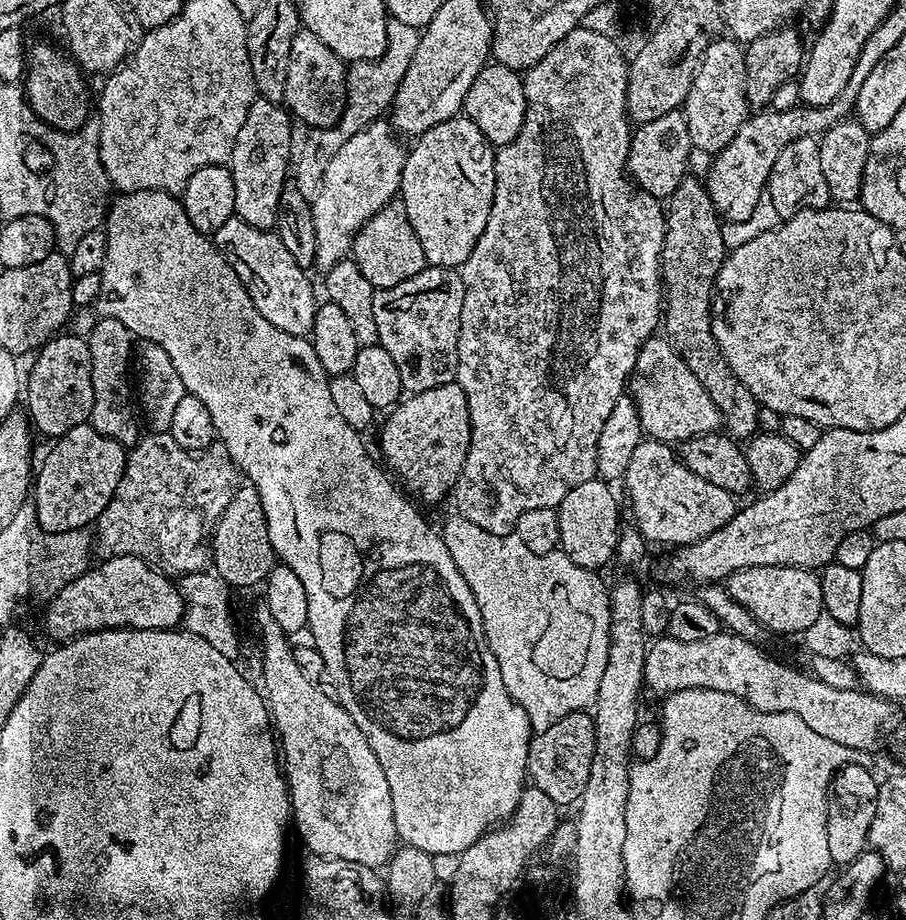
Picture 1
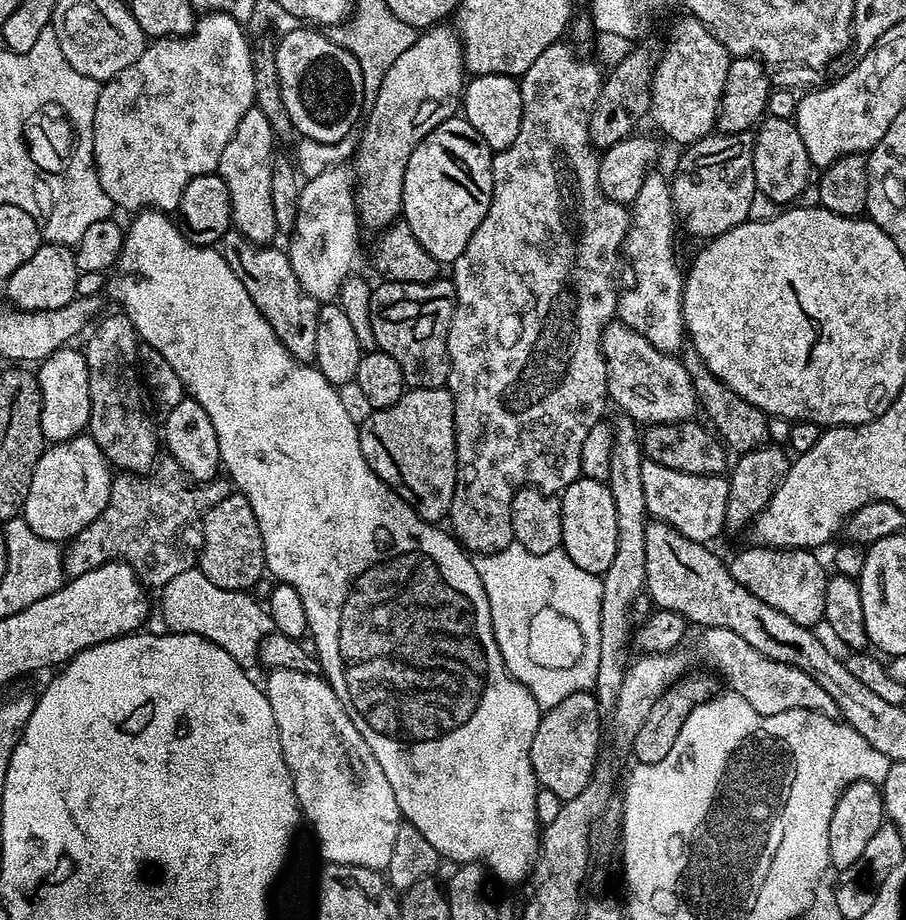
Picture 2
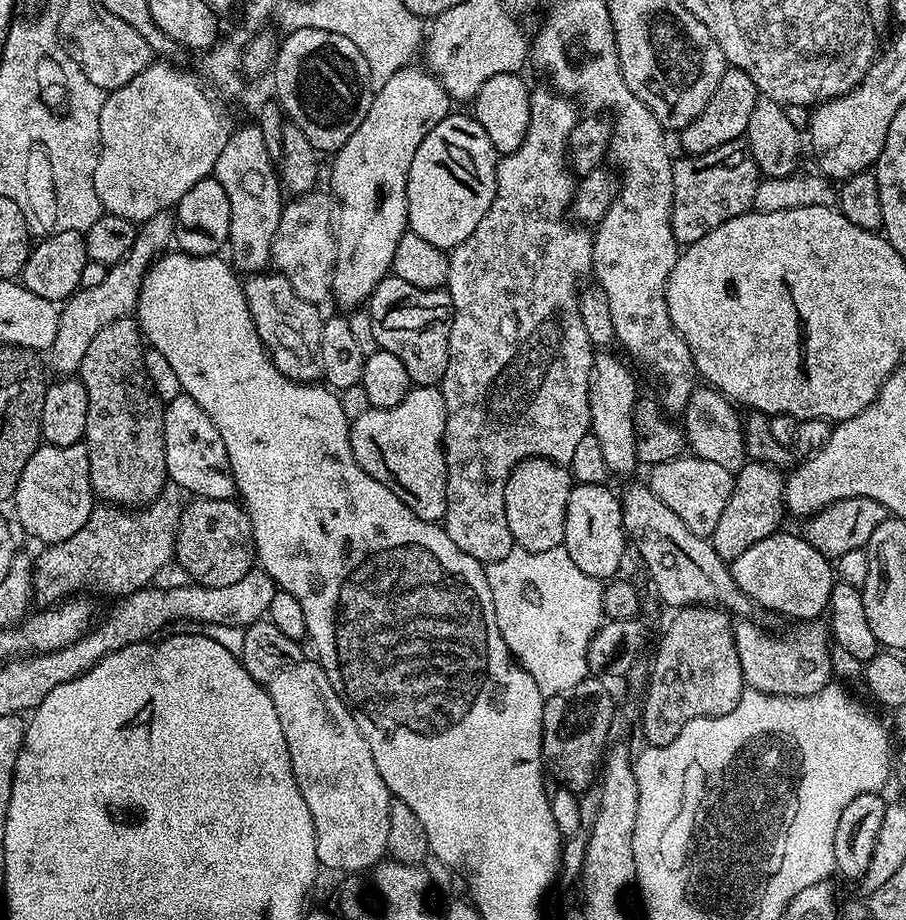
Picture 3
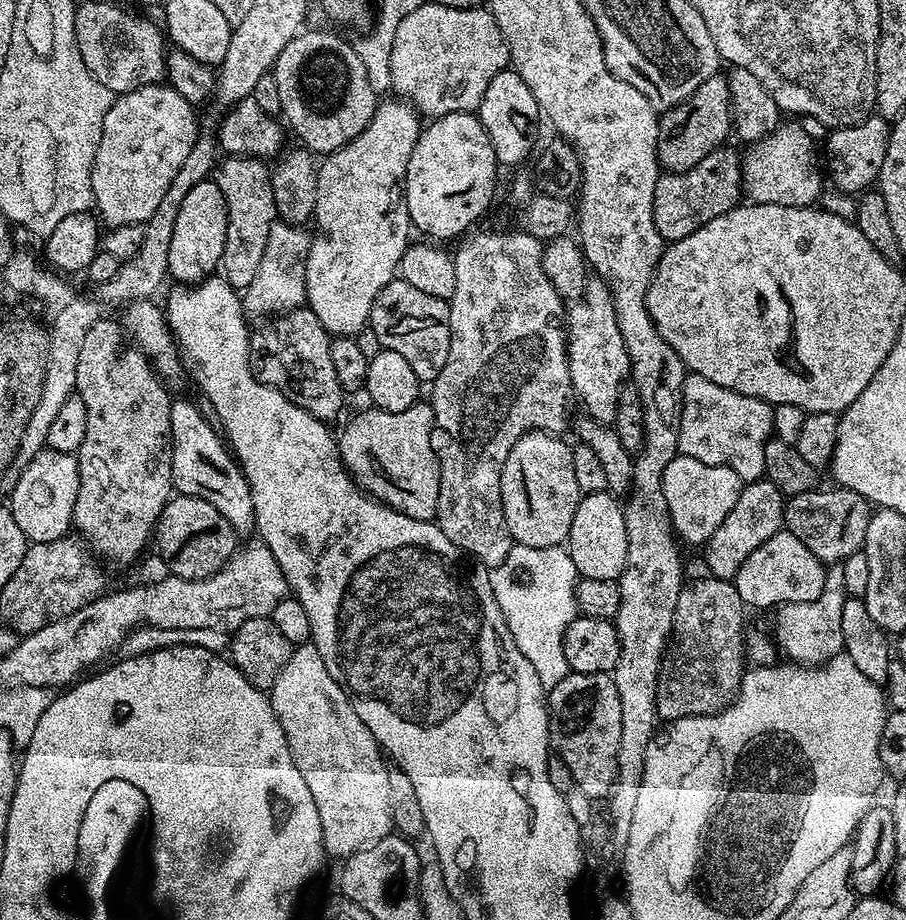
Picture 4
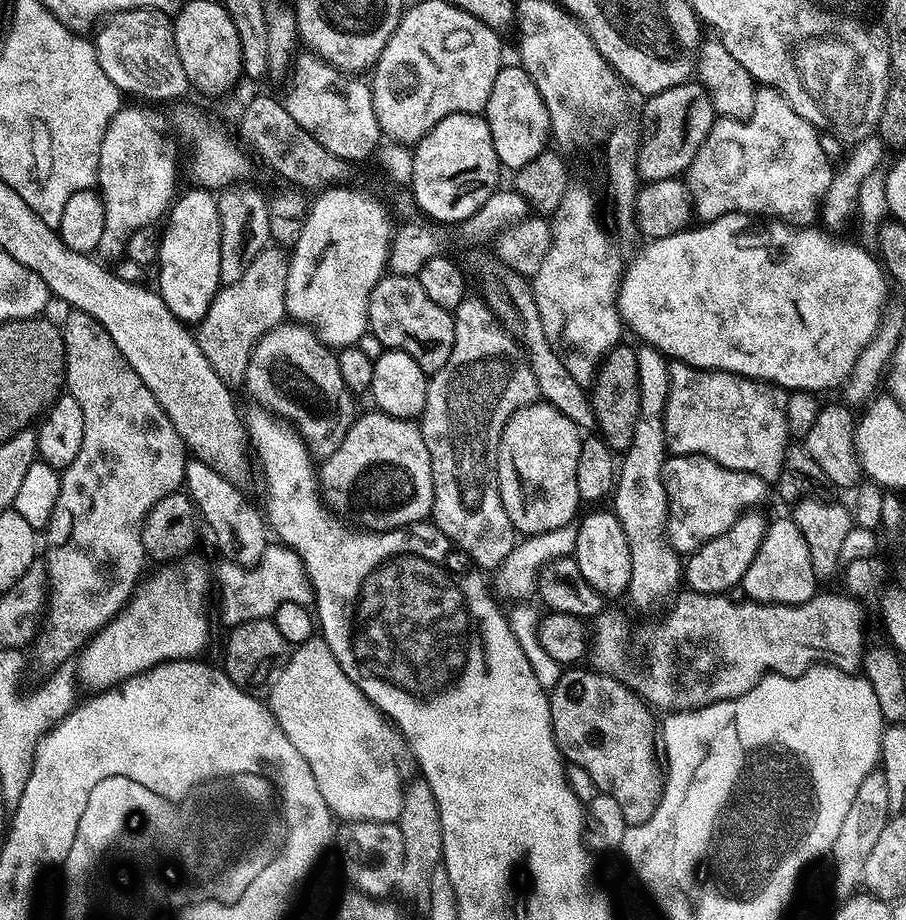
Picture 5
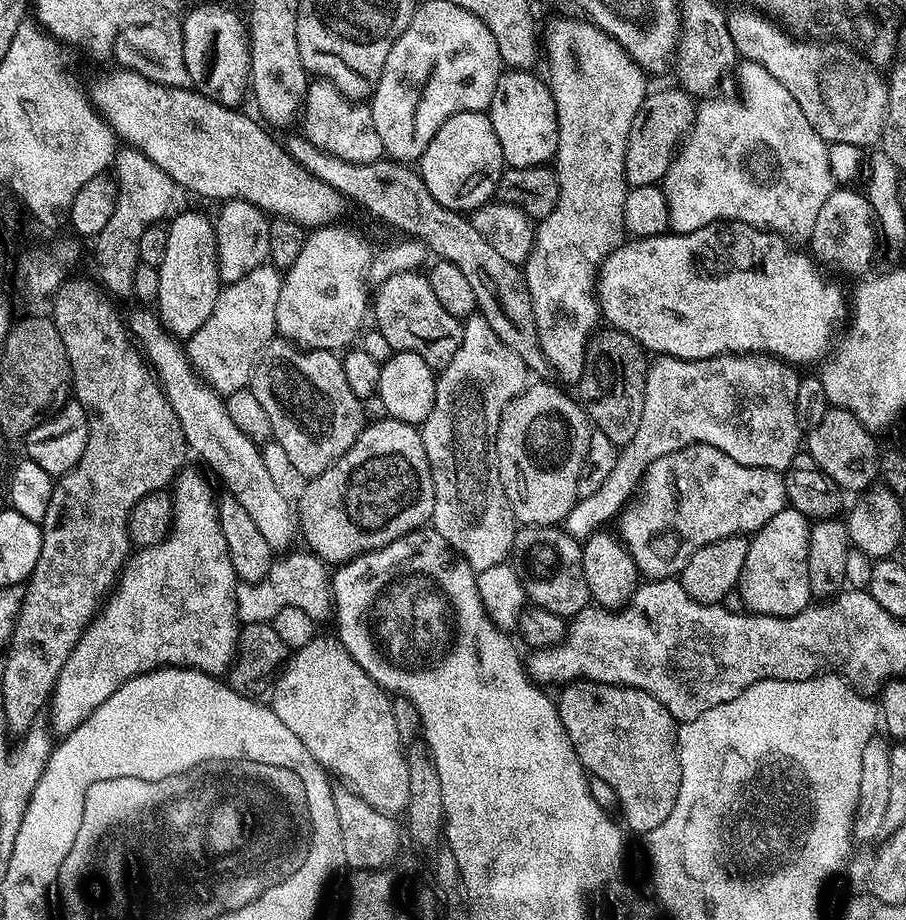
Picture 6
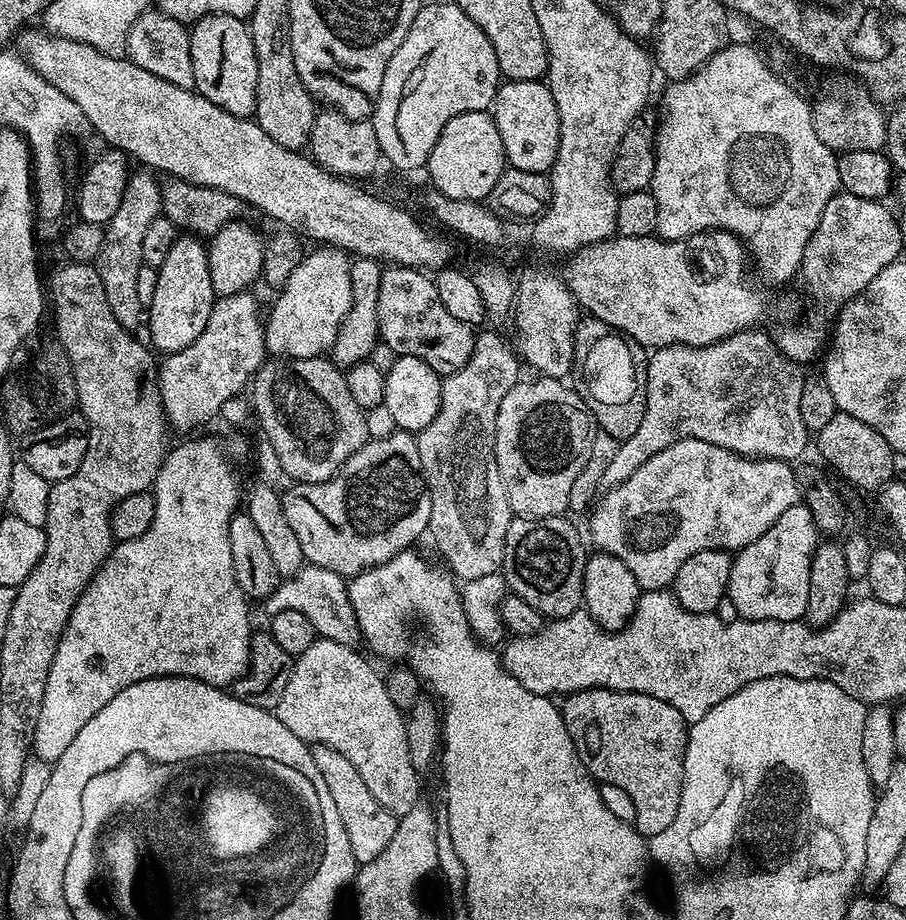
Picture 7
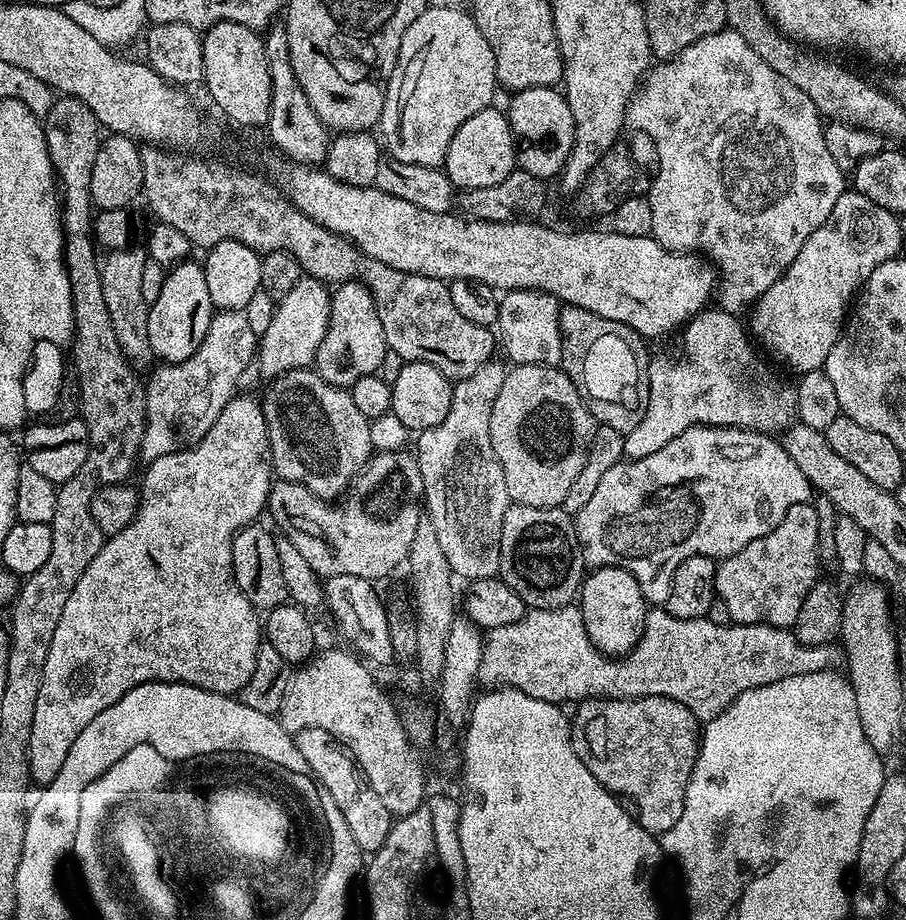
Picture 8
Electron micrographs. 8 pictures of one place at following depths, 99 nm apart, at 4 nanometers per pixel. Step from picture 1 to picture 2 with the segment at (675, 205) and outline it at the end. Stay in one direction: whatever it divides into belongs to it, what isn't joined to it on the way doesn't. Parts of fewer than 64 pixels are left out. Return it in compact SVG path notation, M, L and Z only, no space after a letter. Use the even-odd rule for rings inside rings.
M688 350L683 353L682 359L686 366L686 374L690 374L690 382L696 391L696 399L702 412L708 415L707 423L714 429L716 436L733 453L743 454L753 452L755 448L763 448L769 443L768 421L769 417L746 398L734 394L715 374L708 369L706 362L702 362L702 354Z

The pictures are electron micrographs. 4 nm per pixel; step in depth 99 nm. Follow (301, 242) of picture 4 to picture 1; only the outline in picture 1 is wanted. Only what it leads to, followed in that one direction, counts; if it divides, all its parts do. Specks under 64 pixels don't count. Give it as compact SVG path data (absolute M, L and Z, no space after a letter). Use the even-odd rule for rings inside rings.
M381 118L354 134L354 138L345 142L338 154L330 158L330 166L326 166L310 200L316 243L315 267L320 268L321 273L328 272L351 253L356 231L371 216L378 214L378 210L393 203L399 193L406 155L405 145L399 142L391 123Z

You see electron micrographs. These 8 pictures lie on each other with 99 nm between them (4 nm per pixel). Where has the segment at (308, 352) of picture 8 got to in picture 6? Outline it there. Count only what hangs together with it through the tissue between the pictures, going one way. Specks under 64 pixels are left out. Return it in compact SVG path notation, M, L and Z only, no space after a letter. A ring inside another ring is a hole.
M340 222L313 227L305 235L302 254L298 254L294 266L286 269L280 281L277 333L305 350L347 349L361 335L364 315L370 312L370 292L364 289L364 284L368 280L373 245L368 245L362 233L336 223Z

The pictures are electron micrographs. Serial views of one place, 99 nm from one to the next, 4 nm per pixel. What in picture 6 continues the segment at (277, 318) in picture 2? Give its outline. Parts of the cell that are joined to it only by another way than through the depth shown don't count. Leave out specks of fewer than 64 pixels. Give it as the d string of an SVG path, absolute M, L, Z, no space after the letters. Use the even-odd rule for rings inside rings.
M283 338L272 339L256 359L252 371L250 393L256 399L258 407L264 411L268 424L272 427L272 436L278 447L284 451L292 468L303 478L322 474L334 461L342 458L358 438L366 423L361 400L354 398L342 370L342 359L336 352L327 352L321 348L303 349Z

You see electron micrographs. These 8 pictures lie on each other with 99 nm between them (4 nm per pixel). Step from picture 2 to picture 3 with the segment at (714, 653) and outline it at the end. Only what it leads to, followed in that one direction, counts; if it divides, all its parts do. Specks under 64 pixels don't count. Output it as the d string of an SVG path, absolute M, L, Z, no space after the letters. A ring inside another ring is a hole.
M741 619L733 631L744 682L751 691L765 692L768 696L813 696L829 687L834 676L832 648L829 629L823 623L800 622L781 636L771 636L754 621Z

